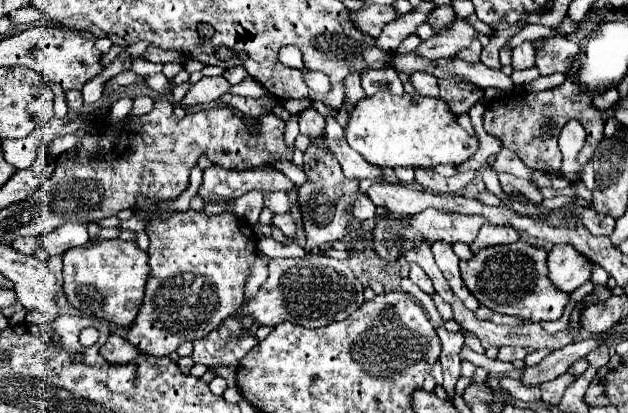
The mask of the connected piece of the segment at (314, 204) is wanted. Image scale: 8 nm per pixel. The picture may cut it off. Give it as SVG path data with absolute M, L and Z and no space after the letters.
M311 144L303 152L303 170L307 174L307 182L297 188L297 200L303 214L303 232L307 238L307 252L313 246L319 246L323 242L335 242L343 240L347 234L347 228L355 222L363 222L367 218L373 218L377 208L359 190L357 180L347 180L339 168L339 162L333 158L331 152L319 152L315 144Z

